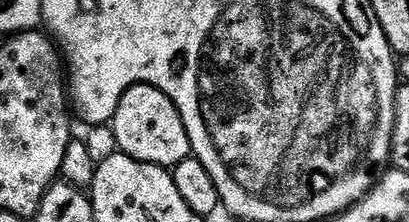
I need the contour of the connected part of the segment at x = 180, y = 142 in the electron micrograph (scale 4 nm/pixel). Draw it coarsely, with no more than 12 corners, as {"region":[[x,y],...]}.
{"region":[[131,85],[110,128],[119,152],[175,167],[192,153],[176,105]]}

